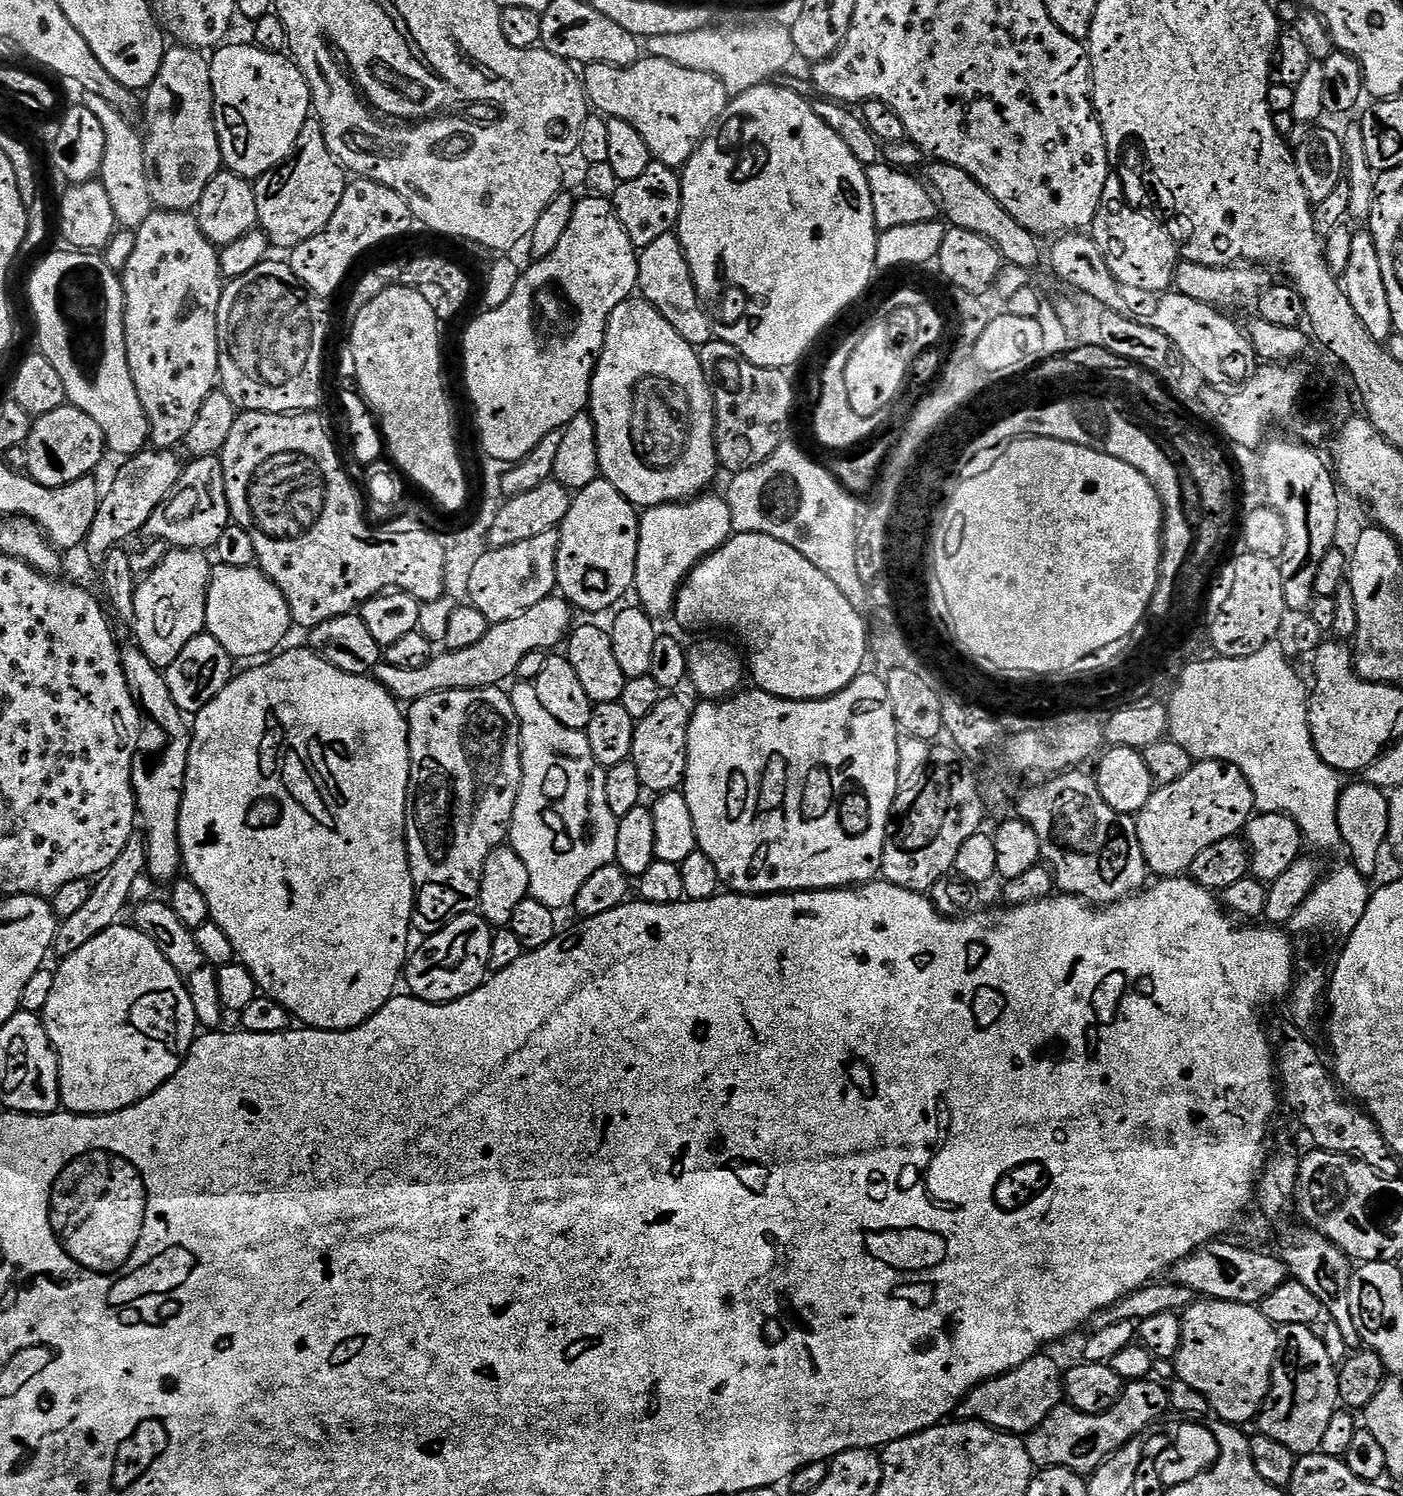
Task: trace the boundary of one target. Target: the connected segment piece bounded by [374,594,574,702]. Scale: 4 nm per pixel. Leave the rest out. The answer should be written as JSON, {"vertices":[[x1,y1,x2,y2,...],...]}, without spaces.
{"vertices":[[553,594,538,602,538,606,530,606,530,610,526,610,522,615,501,624,491,625,488,633,478,642,474,642,474,646,444,650,441,656,440,653,433,655,432,660,419,670,402,670,398,666,382,662,376,668,374,676,380,685,400,702,411,702,446,690,500,686,505,683,503,680,511,681,516,676,518,662,522,662,526,654,559,649,556,647,565,643,573,627,572,615,572,605,559,595]]}

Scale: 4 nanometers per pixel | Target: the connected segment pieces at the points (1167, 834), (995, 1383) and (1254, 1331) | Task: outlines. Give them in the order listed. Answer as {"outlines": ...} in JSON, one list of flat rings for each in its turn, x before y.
{"outlines":[[[1221,760,1193,763,1190,774,1170,782,1170,786,1156,788,1146,806,1135,813,1138,842,1149,873,1160,878,1187,873,1206,846,1214,846,1222,838,1240,836,1253,815,1250,782,1238,766]],[[1041,1354,1030,1358,1026,1362,1022,1362,1022,1366,1018,1366,1001,1376,995,1376,992,1380,986,1380,983,1384,973,1388,958,1405,959,1419,978,1420,982,1424,989,1424,1000,1432,1011,1432,1021,1438,1027,1437,1029,1432,1042,1426,1042,1422,1046,1422,1048,1415,1056,1408,1061,1407,1066,1400,1062,1367,1060,1368,1058,1361,1051,1360,1047,1355]],[[1201,1299,1183,1309,1182,1346,1174,1361,1175,1375,1186,1386,1194,1386,1198,1394,1206,1394,1213,1413,1223,1423,1244,1426,1247,1420,1255,1421,1264,1407,1264,1399,1272,1388,1272,1371,1280,1349,1277,1325,1271,1324,1255,1304,1239,1304,1225,1300]]]}

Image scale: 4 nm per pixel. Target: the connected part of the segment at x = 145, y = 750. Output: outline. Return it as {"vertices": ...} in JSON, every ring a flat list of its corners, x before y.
{"vertices":[[138,646,131,647,120,648,120,661,126,674,126,686,142,717,140,741,132,763,132,789,136,792,138,816,148,846,146,872,156,880,172,882,182,872,180,803,184,797,184,775,192,734,185,713,174,706,174,698,170,698,170,686,166,686,163,671,156,668,152,659]]}

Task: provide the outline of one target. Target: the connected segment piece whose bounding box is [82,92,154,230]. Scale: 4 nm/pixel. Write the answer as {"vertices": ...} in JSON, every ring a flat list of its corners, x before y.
{"vertices":[[84,92,82,103,86,110,91,110,98,117,102,131,106,134,106,154,102,154,102,166,98,181,106,188,107,197,114,206,114,218,120,228,140,228,146,218,154,211,150,198,150,186,146,183,146,154,144,153,144,136,136,130,137,125,124,120,106,98,98,98,98,94]]}

